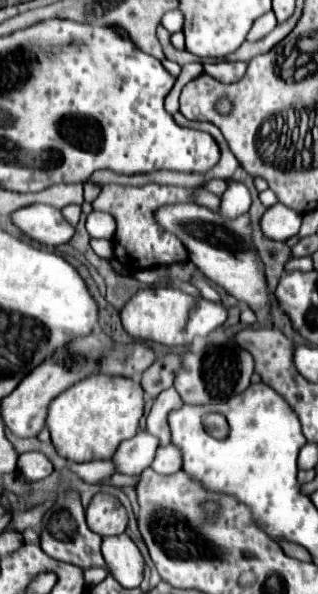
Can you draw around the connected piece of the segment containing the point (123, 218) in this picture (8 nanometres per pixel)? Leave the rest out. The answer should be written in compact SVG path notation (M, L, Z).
M109 184L101 188L99 196L93 202L93 210L103 210L115 218L117 230L113 236L113 252L125 270L133 274L143 268L169 266L173 262L187 260L185 246L177 240L177 236L161 230L161 226L153 218L153 212L163 204L191 202L191 192L193 188L169 188L169 186L159 186L159 184L147 184L141 188Z

